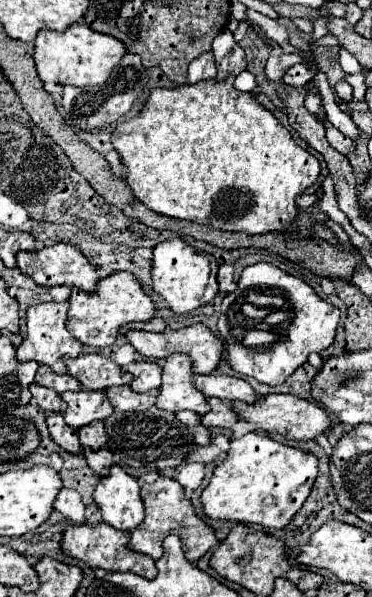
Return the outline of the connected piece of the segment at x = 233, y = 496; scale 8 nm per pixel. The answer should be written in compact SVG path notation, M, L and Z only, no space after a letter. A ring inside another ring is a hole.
M246 433L240 439L230 439L230 451L222 465L214 469L210 483L200 495L200 503L210 519L230 519L246 525L262 525L266 529L282 529L306 501L316 475L316 455L282 445L262 433Z

